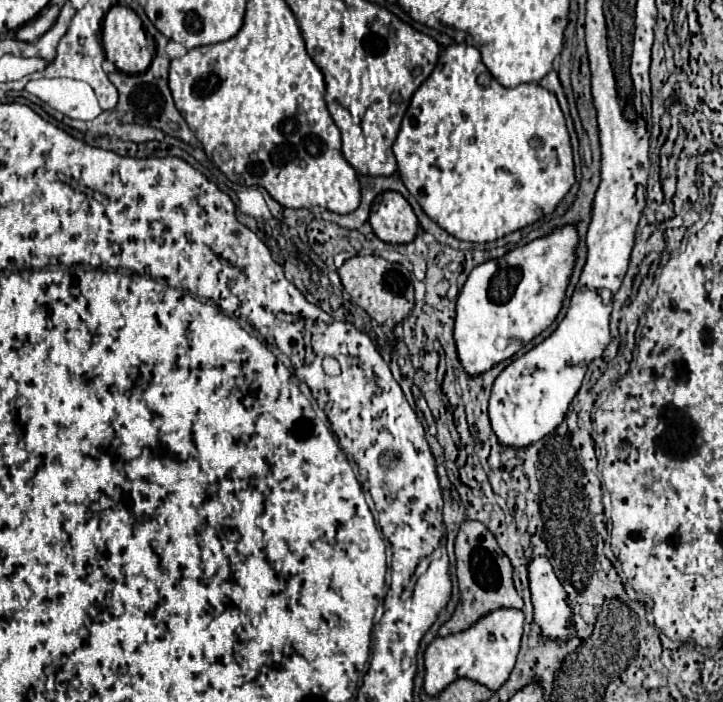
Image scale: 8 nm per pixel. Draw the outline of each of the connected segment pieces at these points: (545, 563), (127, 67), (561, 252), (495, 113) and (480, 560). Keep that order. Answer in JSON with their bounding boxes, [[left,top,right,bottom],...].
[[528,556,576,642],[102,4,152,74],[454,224,576,376],[394,44,574,242],[440,520,522,636]]

